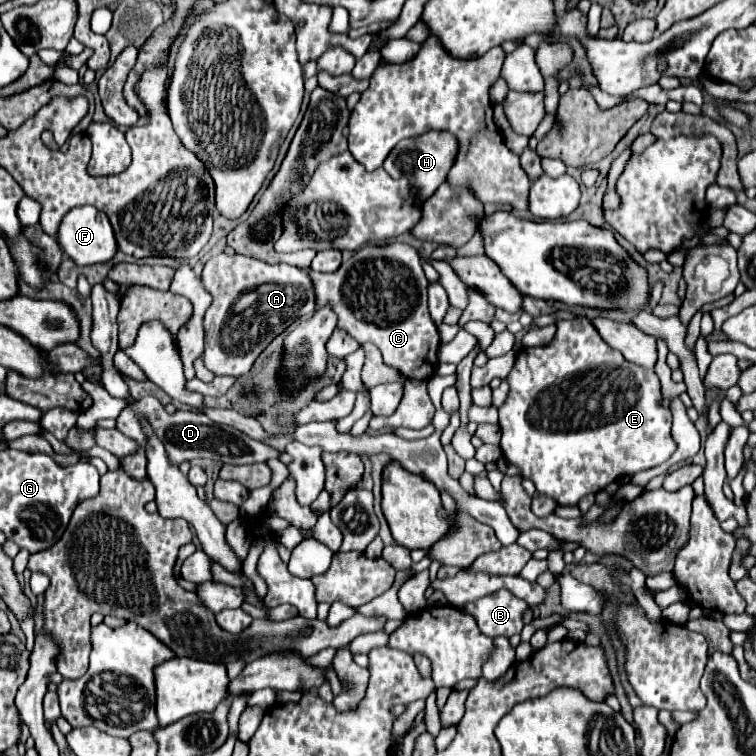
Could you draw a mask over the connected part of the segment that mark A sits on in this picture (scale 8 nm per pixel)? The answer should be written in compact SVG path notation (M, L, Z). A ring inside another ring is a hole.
M242 254L210 258L202 270L202 284L214 302L204 314L204 366L214 374L242 376L260 352L294 320L316 308L310 268L292 264L266 264Z

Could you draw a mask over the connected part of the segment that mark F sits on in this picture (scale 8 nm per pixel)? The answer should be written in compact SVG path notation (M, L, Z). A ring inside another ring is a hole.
M80 206L72 208L60 222L58 228L58 244L62 252L72 258L78 266L88 266L88 264L98 264L98 262L108 262L114 252L116 252L116 238L110 226L110 220L104 212L96 210L94 206Z

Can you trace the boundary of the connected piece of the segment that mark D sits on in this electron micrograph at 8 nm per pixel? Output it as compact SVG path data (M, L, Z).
M142 396L140 400L136 400L134 404L126 406L120 416L116 418L116 428L132 438L136 444L138 444L138 450L134 454L128 454L128 456L122 456L120 460L120 466L122 470L136 478L136 480L144 480L148 478L148 472L146 472L146 434L142 430L142 424L138 418L146 418L150 428L154 430L154 434L158 436L158 440L162 440L164 448L166 448L166 454L168 454L168 460L172 462L172 466L180 466L182 462L186 460L194 460L194 458L208 458L208 460L220 460L224 464L252 464L252 462L266 462L268 458L278 458L278 452L270 446L266 446L264 442L260 440L254 440L250 436L246 436L244 432L232 428L232 426L226 426L226 424L218 424L218 422L212 422L204 412L200 410L178 410L174 414L168 414L164 410L164 406L154 398L154 396Z

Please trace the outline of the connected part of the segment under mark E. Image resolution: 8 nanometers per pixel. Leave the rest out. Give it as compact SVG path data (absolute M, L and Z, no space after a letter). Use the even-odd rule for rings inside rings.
M588 318L558 320L556 326L558 326L558 330L556 330L556 336L552 342L538 346L538 348L522 348L516 356L514 368L506 378L506 382L510 386L508 396L506 396L504 404L498 408L500 430L502 430L500 448L502 448L502 454L506 456L506 460L522 472L522 478L530 478L536 484L536 490L540 494L556 498L558 504L578 504L584 496L604 490L610 482L614 482L620 476L632 476L640 470L648 470L648 468L654 468L654 466L666 462L674 454L676 442L670 434L672 412L660 406L660 382L658 382L658 376L654 374L654 370L646 370L642 366L634 366L632 362L626 362L626 358L622 358L622 354L618 350L614 354L614 350L600 338L598 330L594 330L594 324Z

